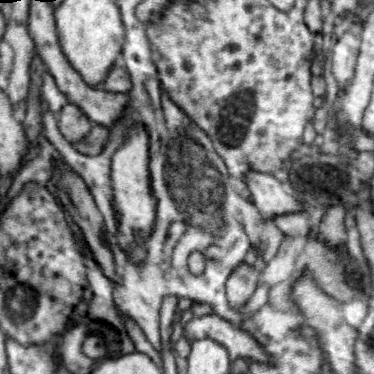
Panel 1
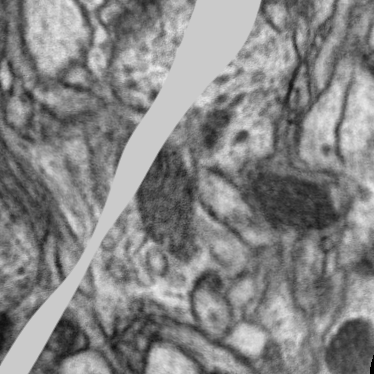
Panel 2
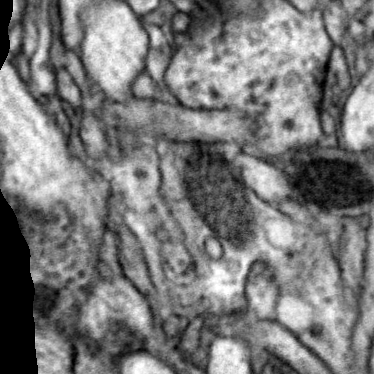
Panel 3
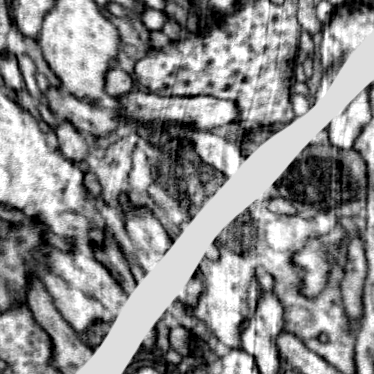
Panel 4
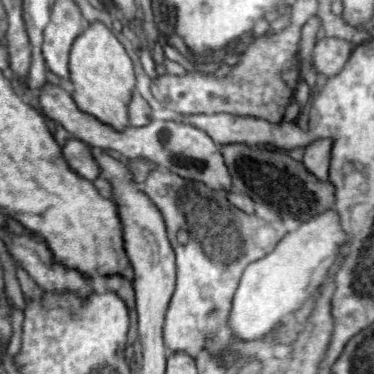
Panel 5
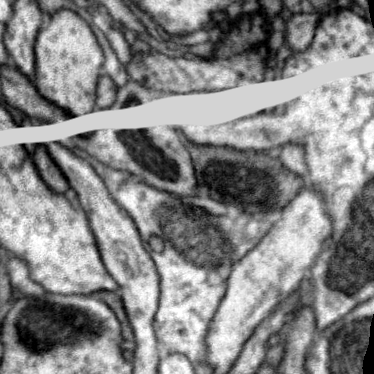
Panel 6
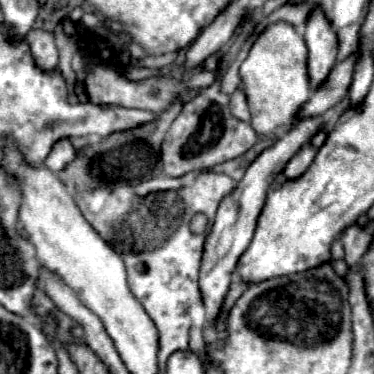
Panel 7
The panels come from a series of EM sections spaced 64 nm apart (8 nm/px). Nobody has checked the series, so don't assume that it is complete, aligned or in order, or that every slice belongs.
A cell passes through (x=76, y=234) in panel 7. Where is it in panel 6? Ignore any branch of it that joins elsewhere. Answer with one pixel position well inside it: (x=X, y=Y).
(x=283, y=260)

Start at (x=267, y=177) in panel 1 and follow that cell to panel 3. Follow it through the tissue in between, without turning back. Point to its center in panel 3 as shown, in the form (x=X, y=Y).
(x=270, y=183)

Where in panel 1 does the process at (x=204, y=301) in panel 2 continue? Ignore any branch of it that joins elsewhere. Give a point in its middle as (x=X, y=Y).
(x=242, y=284)

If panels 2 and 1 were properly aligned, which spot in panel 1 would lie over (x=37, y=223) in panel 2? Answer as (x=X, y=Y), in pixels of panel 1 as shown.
(x=72, y=222)

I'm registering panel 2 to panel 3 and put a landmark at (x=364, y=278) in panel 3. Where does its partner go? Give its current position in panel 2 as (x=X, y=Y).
(x=316, y=297)

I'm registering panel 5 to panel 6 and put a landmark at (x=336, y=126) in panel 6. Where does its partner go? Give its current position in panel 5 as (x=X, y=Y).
(x=356, y=147)

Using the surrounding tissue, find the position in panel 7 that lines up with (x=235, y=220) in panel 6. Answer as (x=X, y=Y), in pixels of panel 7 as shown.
(x=118, y=203)

